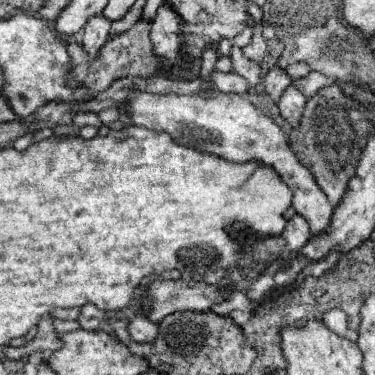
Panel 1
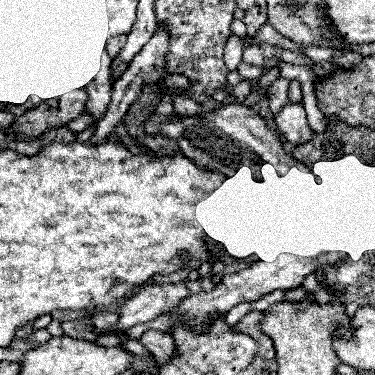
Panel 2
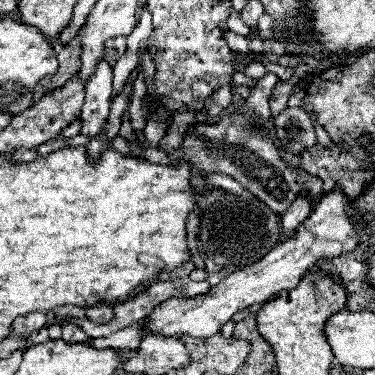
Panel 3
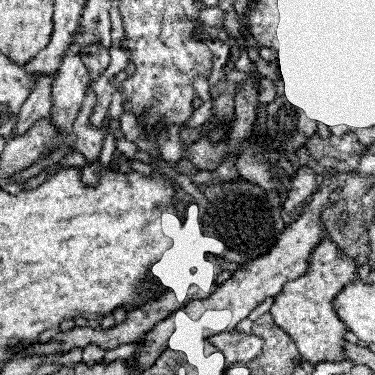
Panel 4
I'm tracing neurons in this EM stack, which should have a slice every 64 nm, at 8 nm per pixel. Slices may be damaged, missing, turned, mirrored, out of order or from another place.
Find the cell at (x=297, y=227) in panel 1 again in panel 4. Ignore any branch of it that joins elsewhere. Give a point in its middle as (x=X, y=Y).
(x=306, y=184)

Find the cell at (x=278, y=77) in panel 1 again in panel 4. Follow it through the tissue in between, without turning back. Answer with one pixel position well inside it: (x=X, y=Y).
(x=267, y=88)

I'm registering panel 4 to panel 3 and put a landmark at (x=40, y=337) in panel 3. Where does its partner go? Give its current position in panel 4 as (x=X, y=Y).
(x=62, y=356)

